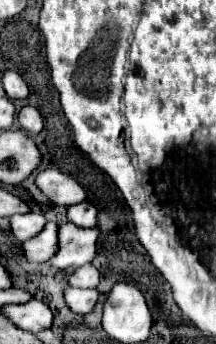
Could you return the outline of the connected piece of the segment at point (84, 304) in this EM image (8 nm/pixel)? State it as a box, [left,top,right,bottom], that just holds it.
[64,287,98,313]

